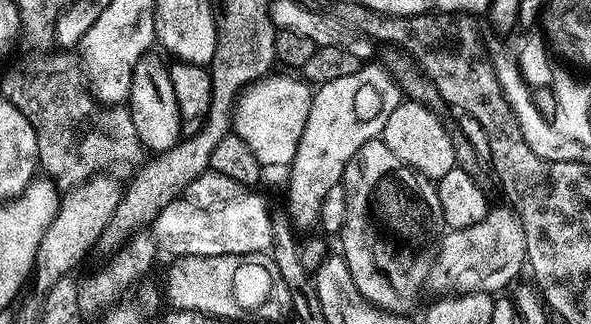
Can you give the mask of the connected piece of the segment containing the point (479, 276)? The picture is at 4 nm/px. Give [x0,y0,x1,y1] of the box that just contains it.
[426,207,527,294]

